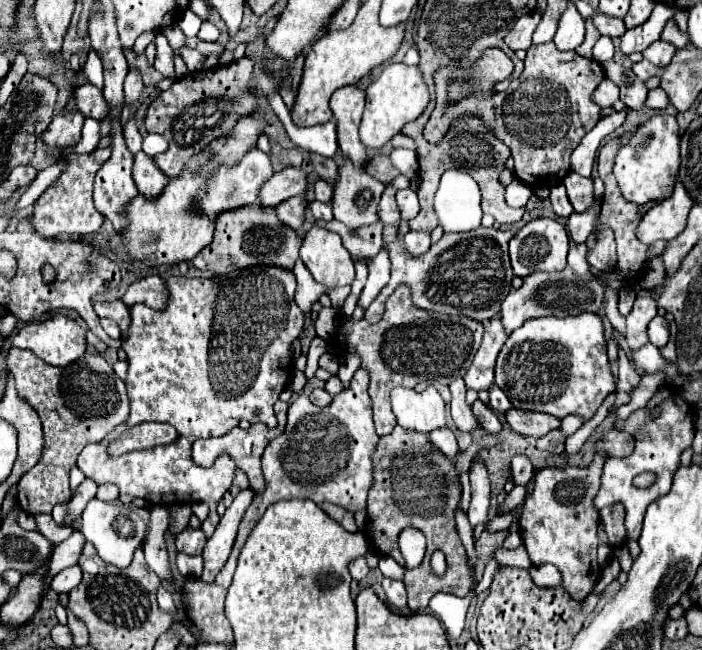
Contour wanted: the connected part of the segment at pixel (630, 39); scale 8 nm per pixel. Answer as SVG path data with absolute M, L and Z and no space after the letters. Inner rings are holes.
M657 3L651 17L641 23L639 27L635 29L629 29L623 37L621 37L621 51L625 55L631 55L631 53L641 53L645 51L653 41L657 41L661 37L661 31L667 23L667 19L671 19L675 15L675 9L673 7L667 7L663 3Z

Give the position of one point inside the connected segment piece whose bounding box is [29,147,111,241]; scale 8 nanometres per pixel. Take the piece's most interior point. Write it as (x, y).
(65, 211)

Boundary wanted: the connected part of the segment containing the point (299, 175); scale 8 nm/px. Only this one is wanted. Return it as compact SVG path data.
M287 167L275 173L259 191L259 201L267 207L277 207L289 197L303 195L309 185L309 175L299 167Z

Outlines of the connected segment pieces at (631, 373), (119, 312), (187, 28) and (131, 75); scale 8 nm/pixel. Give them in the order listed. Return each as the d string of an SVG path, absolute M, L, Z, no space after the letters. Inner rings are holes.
M619 347L619 381L617 381L617 397L615 403L611 405L609 411L619 409L621 405L627 405L631 399L631 391L639 385L641 375L631 367L631 363L627 361L625 351Z
M113 301L113 303L93 303L93 309L99 319L109 317L117 321L117 325L125 331L129 327L129 311L123 301Z
M187 9L187 11L183 13L183 17L179 19L179 27L183 29L183 33L185 33L187 37L195 37L197 31L199 31L199 27L201 27L201 17L195 15L191 9Z
M129 65L129 73L125 77L124 85L124 99L127 103L131 101L137 101L141 91L143 91L143 79L141 79L141 73L135 65Z

